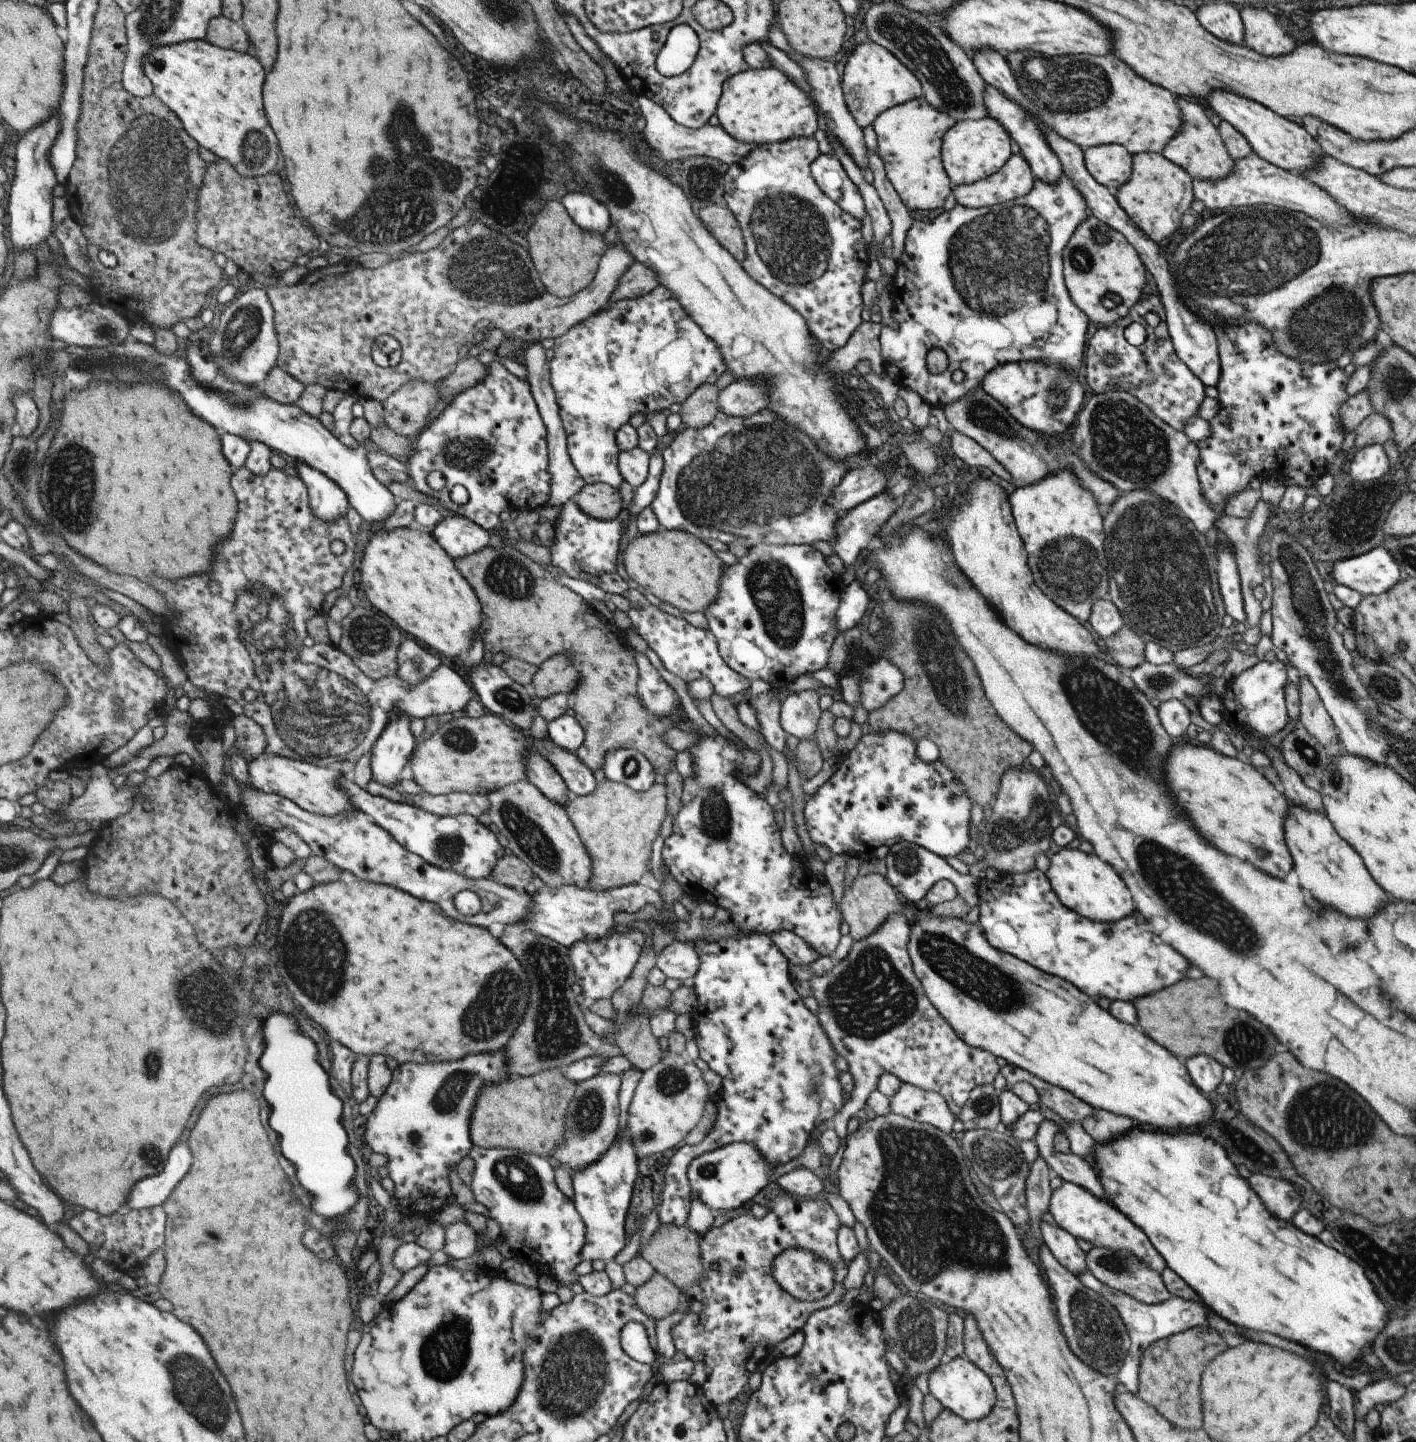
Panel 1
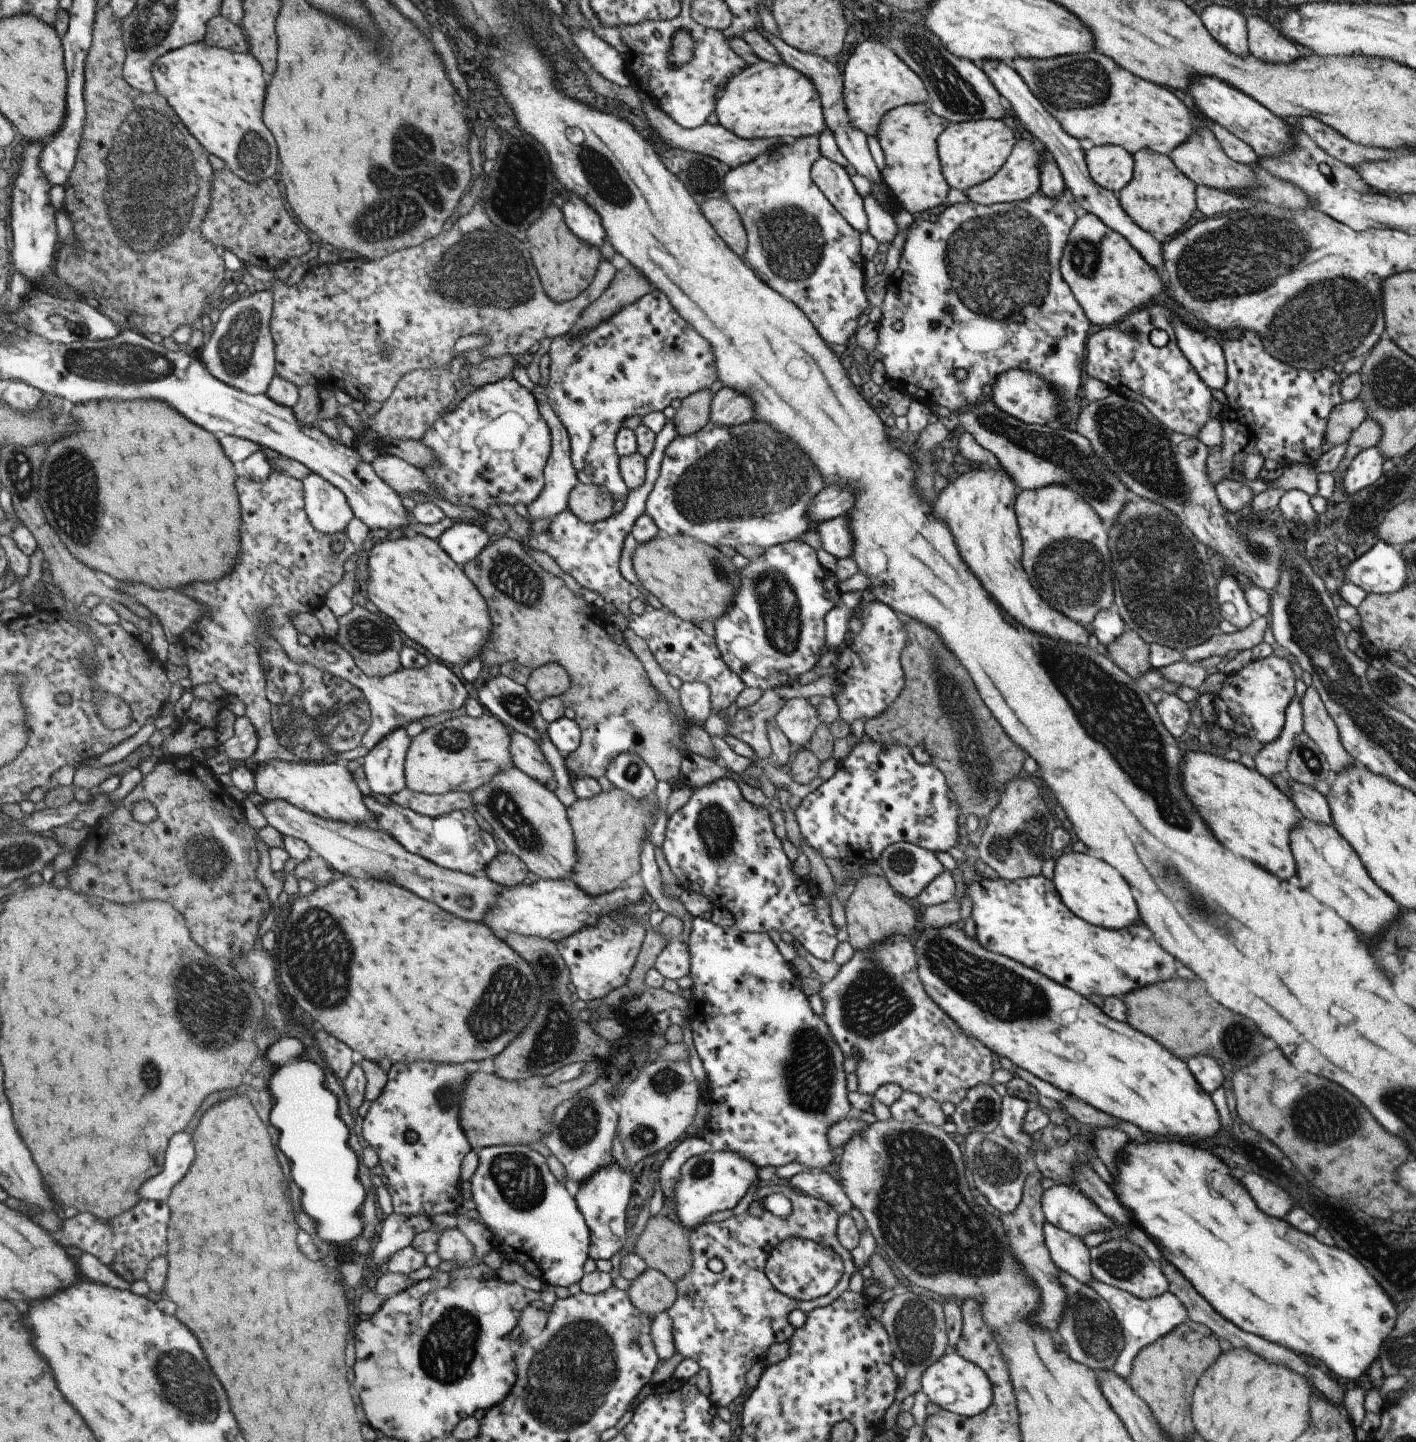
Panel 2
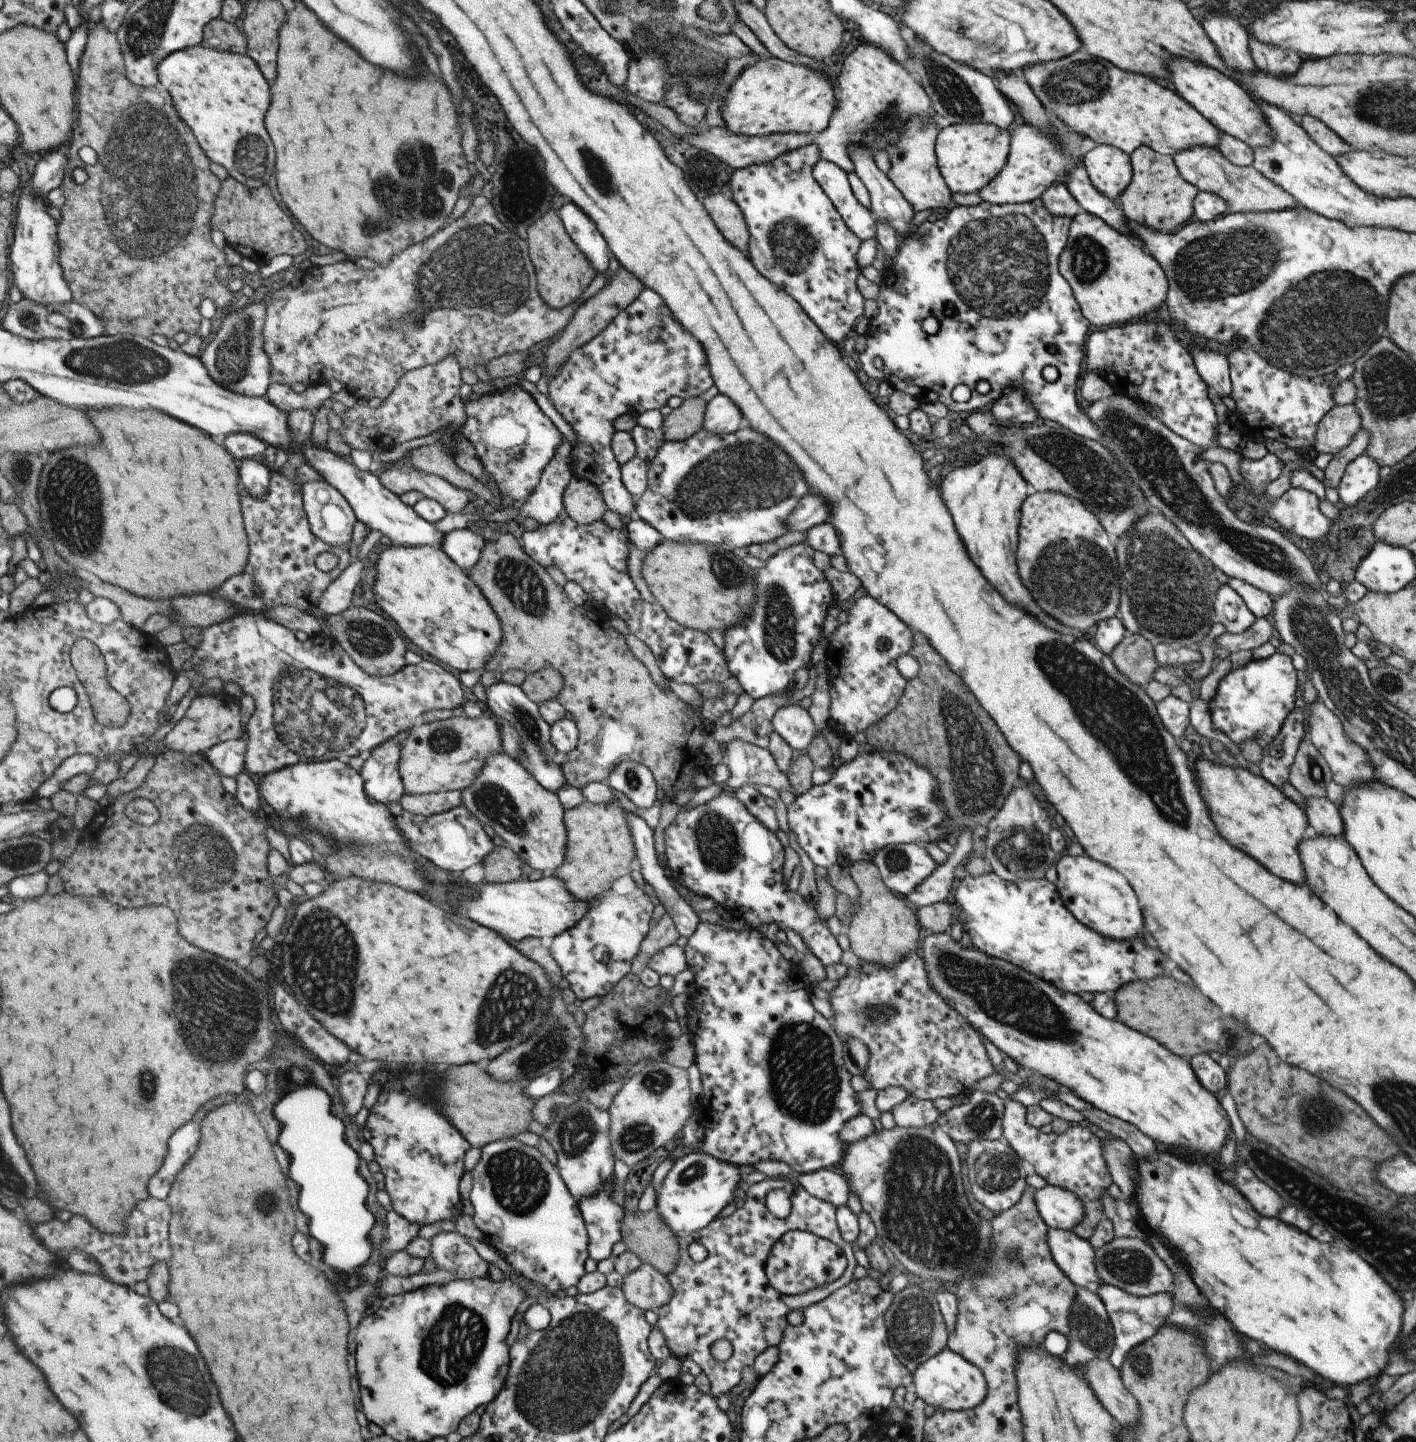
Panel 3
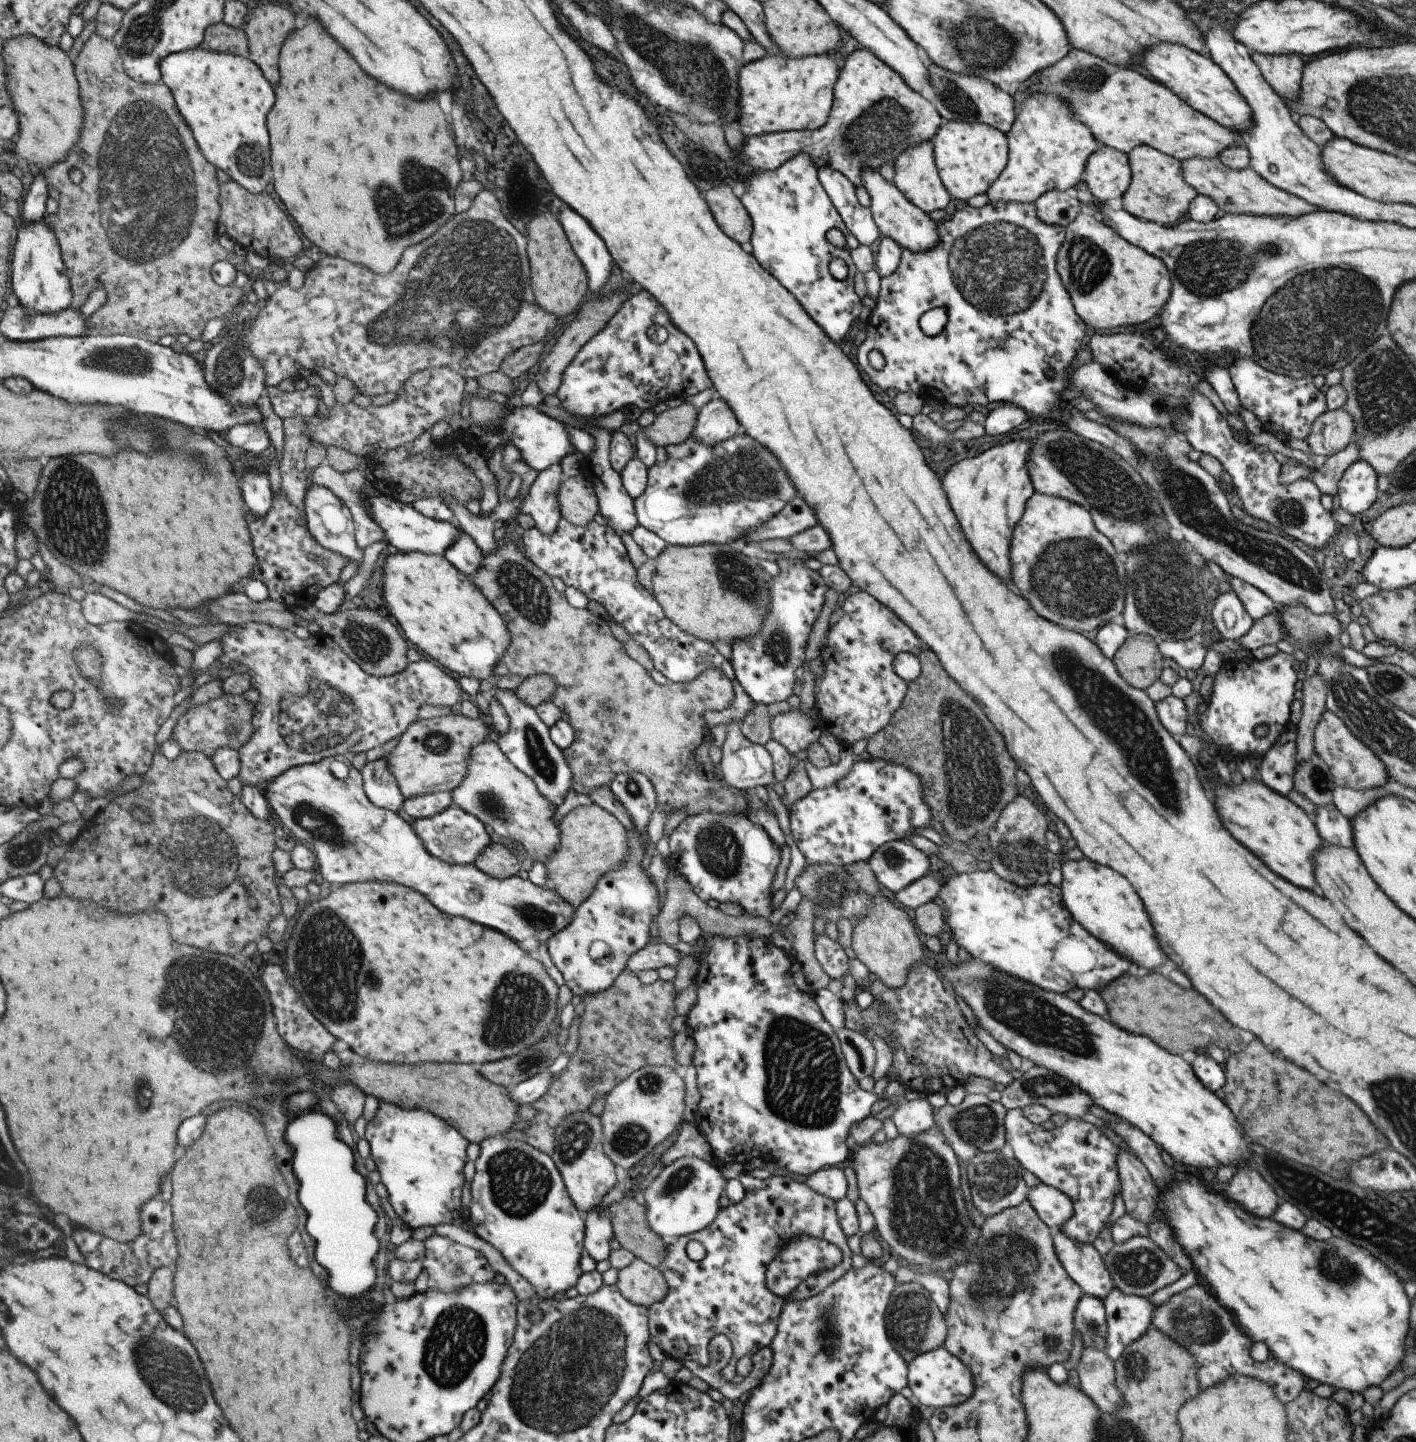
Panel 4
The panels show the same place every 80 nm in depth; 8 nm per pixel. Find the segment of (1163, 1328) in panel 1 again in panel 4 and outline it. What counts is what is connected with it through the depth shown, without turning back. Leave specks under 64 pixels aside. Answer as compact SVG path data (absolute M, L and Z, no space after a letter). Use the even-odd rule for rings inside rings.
M1115 1286L1102 1298L1106 1318L1104 1353L1115 1362L1124 1348L1152 1326L1157 1306L1147 1297L1126 1295Z

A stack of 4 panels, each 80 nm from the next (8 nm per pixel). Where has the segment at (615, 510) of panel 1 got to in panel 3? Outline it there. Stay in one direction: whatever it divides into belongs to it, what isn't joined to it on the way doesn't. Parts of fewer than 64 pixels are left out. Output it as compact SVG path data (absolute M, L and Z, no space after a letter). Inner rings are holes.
M573 476L562 494L563 511L577 524L599 521L606 510L602 493L590 481Z

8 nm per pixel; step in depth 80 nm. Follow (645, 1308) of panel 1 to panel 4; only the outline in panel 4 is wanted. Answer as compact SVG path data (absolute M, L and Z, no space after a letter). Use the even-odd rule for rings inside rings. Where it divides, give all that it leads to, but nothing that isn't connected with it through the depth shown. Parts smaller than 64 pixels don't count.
M637 1258L618 1270L615 1286L627 1302L647 1308L663 1300L667 1292L666 1282L657 1268Z

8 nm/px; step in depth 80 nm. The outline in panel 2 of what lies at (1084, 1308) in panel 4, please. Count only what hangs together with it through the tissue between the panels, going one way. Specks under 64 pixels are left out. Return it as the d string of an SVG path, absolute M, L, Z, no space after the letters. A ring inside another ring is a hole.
M1059 1270L1058 1281L1066 1294L1066 1304L1057 1328L1057 1334L1065 1344L1065 1352L1075 1362L1085 1364L1097 1372L1111 1370L1118 1357L1117 1353L1124 1345L1124 1340L1110 1306L1091 1287L1081 1284L1066 1272Z

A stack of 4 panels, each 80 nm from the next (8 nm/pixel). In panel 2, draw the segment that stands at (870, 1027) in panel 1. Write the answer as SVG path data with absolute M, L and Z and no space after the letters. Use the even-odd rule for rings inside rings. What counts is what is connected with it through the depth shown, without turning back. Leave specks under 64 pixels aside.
M895 933L885 937L882 941L870 944L867 948L854 950L852 957L845 962L845 964L839 965L839 969L835 972L835 975L827 980L824 979L822 987L819 988L817 995L823 1003L823 1014L821 1018L827 1025L828 1031L832 1036L832 1039L837 1043L839 1050L843 1053L844 1058L856 1055L856 1067L855 1078L857 1079L856 1091L859 1094L870 1094L874 1092L885 1083L893 1083L899 1086L902 1091L909 1091L918 1094L920 1097L933 1099L938 1103L951 1102L956 1105L963 1100L963 1097L967 1096L967 1092L971 1087L978 1084L988 1084L989 1078L993 1069L993 1054L978 1040L965 1036L962 1031L955 1026L955 1023L927 996L927 993L922 987L921 981L916 973L917 960L914 955L914 950L905 935L901 933Z

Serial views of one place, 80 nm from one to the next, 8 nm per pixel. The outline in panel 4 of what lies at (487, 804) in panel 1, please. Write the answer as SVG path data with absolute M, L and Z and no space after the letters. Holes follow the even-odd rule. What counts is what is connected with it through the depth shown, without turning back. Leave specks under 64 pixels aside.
M453 791L429 793L406 799L403 810L411 818L426 819L454 806Z

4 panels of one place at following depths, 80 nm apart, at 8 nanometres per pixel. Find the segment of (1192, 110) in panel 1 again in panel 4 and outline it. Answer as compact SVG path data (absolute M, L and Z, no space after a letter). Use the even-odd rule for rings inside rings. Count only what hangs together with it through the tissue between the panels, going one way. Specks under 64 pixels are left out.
M1191 157L1180 162L1183 180L1195 190L1197 195L1208 196L1225 213L1237 213L1253 216L1294 217L1313 212L1316 208L1303 202L1288 192L1272 187L1263 180L1251 167L1233 170L1225 166L1218 157Z

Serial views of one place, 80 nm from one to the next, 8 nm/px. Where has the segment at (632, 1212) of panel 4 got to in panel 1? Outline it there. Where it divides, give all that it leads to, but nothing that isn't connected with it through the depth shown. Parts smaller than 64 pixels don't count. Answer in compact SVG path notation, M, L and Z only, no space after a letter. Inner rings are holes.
M658 1225L657 1230L639 1256L643 1257L654 1268L655 1273L670 1280L678 1289L686 1289L704 1279L704 1268L697 1239L697 1234L686 1226L667 1225L661 1227Z

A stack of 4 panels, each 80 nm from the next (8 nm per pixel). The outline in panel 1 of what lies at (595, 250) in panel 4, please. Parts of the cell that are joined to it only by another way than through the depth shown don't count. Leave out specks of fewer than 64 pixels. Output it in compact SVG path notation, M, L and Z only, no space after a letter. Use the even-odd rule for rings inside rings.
M569 192L565 194L561 204L567 208L567 212L571 212L571 220L574 220L579 228L601 233L609 226L607 208L597 202L591 194Z

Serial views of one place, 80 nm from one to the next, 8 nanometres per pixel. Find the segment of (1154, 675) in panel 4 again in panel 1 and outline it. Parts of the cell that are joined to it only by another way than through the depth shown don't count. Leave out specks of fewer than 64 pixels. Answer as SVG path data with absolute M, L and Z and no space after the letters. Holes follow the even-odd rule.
M1122 625L1113 634L1103 639L1105 650L1123 670L1139 666L1144 660L1144 640L1128 626Z

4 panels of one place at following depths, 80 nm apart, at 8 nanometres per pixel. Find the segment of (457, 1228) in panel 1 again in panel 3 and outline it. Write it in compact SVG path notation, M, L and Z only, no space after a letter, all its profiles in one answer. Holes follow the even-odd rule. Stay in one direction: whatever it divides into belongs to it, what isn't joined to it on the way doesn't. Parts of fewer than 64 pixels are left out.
M441 1231L432 1238L436 1269L455 1270L459 1279L475 1279L488 1274L487 1261L469 1239L456 1231Z

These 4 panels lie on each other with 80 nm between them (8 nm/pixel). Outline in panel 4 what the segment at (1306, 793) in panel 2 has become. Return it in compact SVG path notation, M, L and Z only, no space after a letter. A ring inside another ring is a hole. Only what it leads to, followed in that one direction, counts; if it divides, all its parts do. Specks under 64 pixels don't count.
M1332 802L1316 806L1313 817L1316 831L1323 843L1353 848L1350 820L1345 818Z

